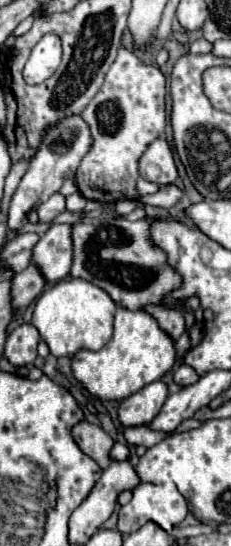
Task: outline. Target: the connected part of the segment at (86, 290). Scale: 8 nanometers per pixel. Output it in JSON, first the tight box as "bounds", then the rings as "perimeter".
{"bounds":[32,279,116,357],"perimeter":[[[64,279],[44,291],[34,307],[32,325],[38,329],[40,339],[50,347],[54,357],[70,357],[80,349],[98,351],[112,337],[116,303],[106,291],[84,281],[84,279]]]}

